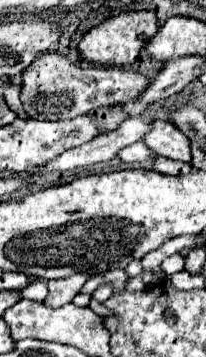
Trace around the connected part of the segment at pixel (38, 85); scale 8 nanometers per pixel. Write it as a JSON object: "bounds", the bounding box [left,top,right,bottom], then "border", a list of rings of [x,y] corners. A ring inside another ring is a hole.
{"bounds":[22,52,150,120],"border":[[[46,52],[26,68],[22,74],[22,102],[32,120],[68,120],[86,114],[96,108],[114,106],[136,98],[150,78],[126,68],[98,68],[98,66],[76,66],[70,64],[68,56],[58,52]]]}

